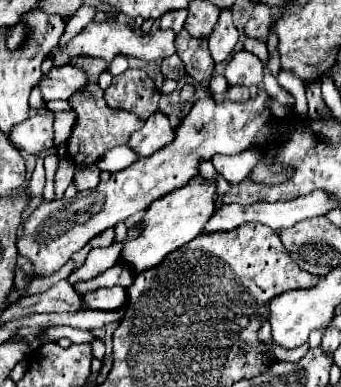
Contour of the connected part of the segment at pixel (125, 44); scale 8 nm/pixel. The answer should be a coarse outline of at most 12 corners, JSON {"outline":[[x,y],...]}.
{"outline":[[127,20],[89,22],[53,66],[77,56],[163,60],[175,54],[175,32],[137,34]]}

